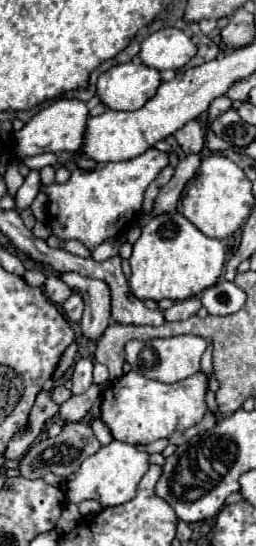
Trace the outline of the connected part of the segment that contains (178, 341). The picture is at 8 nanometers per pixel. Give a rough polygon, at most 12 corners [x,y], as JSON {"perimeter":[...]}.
{"perimeter":[[192,334],[126,344],[126,362],[174,384],[200,372],[208,342]]}

